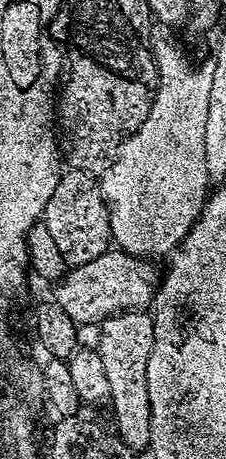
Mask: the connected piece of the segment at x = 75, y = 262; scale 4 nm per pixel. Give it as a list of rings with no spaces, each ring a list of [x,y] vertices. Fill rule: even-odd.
[[[67,170],[60,175],[57,190],[53,190],[53,198],[49,198],[41,222],[47,227],[49,238],[53,238],[57,245],[61,258],[65,258],[68,269],[85,266],[85,262],[101,258],[101,254],[108,252],[113,244],[111,216],[107,212],[103,189],[85,172]]]

